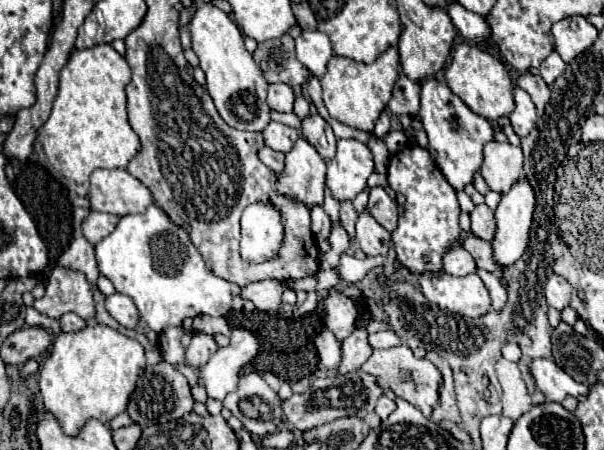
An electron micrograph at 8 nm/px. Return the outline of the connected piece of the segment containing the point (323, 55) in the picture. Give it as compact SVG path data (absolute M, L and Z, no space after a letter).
M303 30L299 38L295 38L297 46L297 58L299 62L317 78L321 78L327 72L327 62L333 56L333 48L329 42L329 36L323 32L309 32Z

